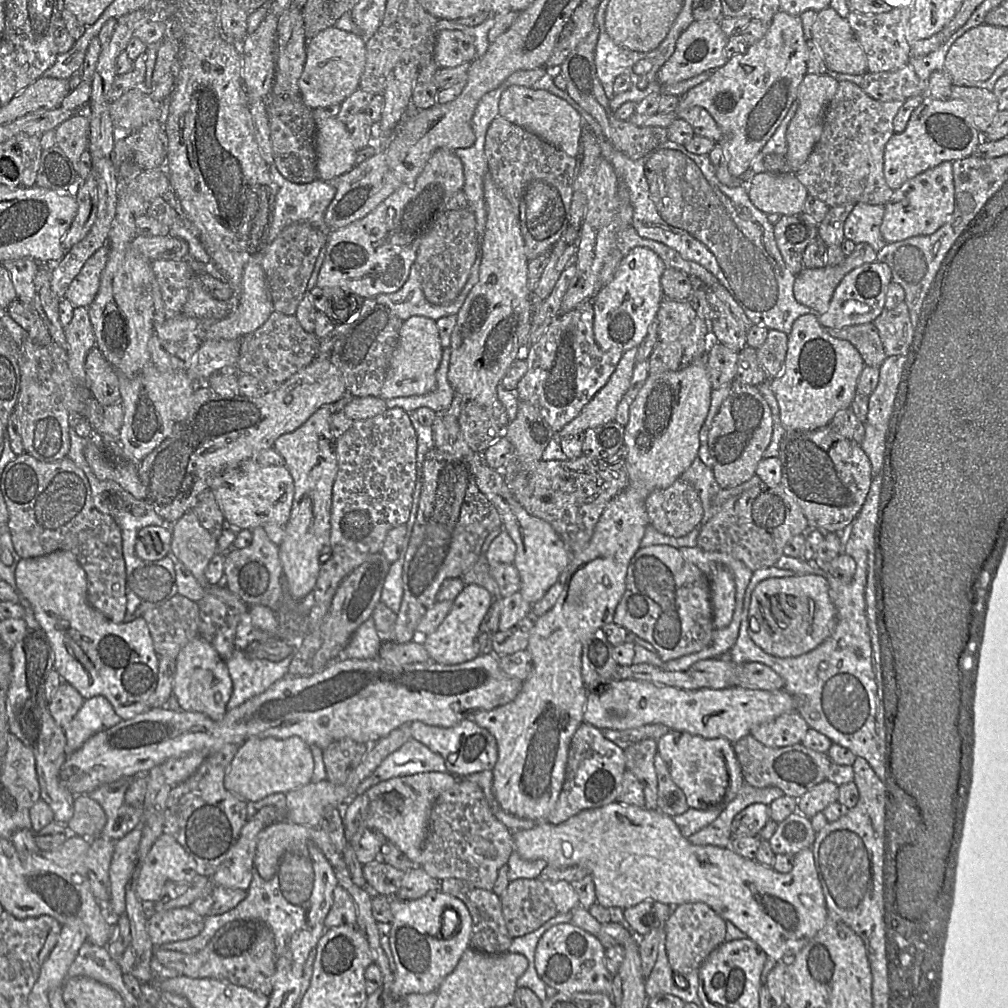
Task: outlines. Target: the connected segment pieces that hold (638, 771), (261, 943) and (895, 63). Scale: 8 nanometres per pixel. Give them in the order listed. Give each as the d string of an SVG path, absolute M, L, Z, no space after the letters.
M643 739L630 745L624 752L627 769L642 784L645 796L644 807L650 810L657 809L658 780L654 766L657 740Z
M255 918L238 919L221 927L207 945L195 953L156 948L154 959L184 976L225 980L269 996L276 970L276 943L272 929L264 921Z
M910 7L895 8L880 14L848 13L846 19L865 53L869 73L894 71L908 64L912 42L908 39L910 17Z

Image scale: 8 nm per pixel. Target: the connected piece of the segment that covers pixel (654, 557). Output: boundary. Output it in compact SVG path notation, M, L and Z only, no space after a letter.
M667 545L640 548L629 563L625 583L626 590L615 609L613 623L653 645L664 662L700 652L711 644L715 629L709 581L702 570L682 557L678 548Z

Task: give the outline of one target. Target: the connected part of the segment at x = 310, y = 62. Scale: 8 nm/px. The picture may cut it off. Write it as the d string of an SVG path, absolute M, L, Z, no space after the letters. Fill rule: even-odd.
M331 26L307 41L306 60L298 86L304 103L314 109L341 104L360 87L366 62L366 41L359 34Z

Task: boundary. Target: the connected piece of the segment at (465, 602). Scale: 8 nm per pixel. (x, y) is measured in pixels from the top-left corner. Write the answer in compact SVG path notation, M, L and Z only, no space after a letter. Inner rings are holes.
M476 584L467 585L453 600L452 607L442 623L421 639L429 659L438 664L460 664L482 654L478 642L480 624L493 601L490 592Z

